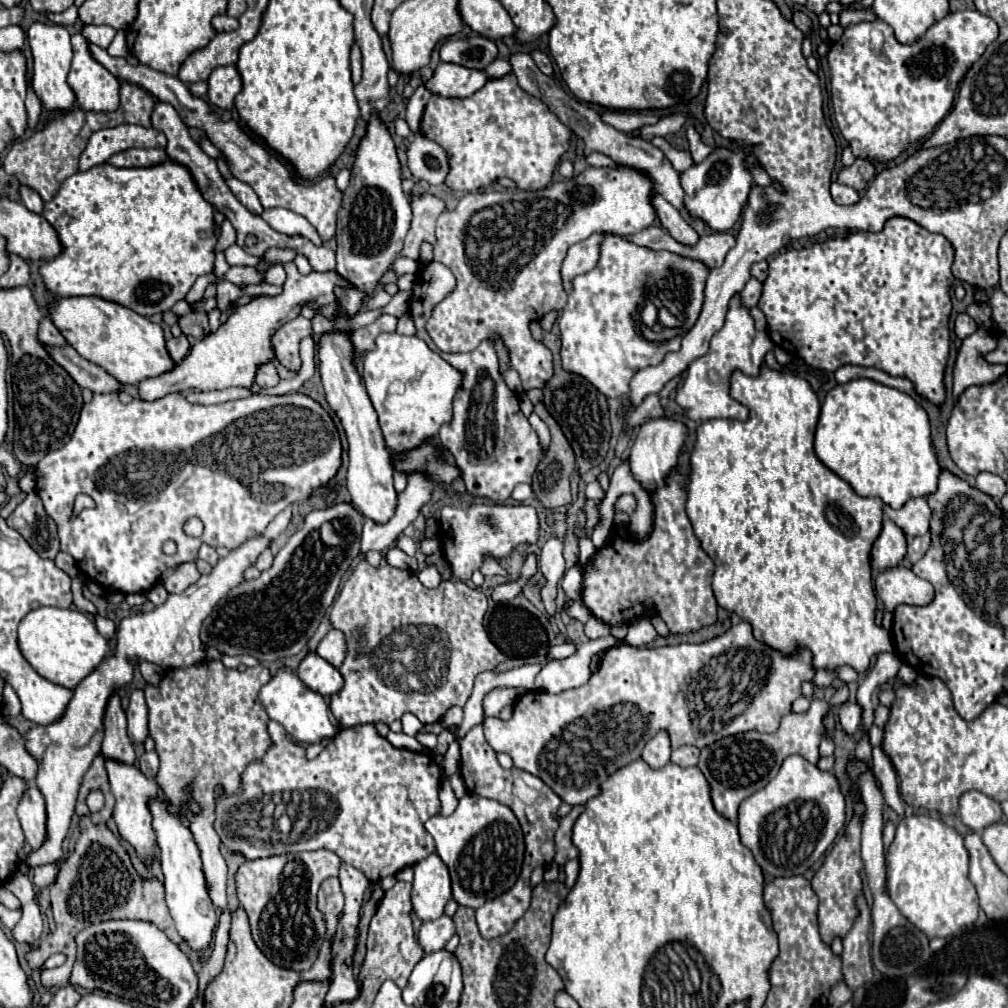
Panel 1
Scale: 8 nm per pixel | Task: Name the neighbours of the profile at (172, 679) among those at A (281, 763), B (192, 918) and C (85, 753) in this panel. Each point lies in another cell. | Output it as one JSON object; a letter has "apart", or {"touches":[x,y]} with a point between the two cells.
{"A":{"touches":[241,782]},"B":{"touches":[202,868]},"C":{"touches":[185,666]}}

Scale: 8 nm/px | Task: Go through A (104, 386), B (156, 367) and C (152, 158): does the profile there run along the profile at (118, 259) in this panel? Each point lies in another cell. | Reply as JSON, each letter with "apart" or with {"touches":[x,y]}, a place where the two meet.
{"A":"apart","B":{"touches":[105,301]},"C":{"touches":[135,166]}}

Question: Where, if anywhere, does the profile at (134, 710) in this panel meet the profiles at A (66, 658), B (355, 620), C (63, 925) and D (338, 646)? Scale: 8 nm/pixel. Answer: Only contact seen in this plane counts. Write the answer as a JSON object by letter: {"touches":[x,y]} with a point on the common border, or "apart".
{"A":"apart","B":"apart","C":"apart","D":"apart"}

